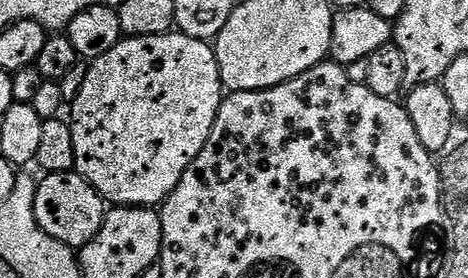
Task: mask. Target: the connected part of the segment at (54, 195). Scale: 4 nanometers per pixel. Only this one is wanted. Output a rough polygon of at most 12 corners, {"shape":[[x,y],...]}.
{"shape":[[76,172],[37,183],[36,220],[71,248],[100,232],[108,203]]}

